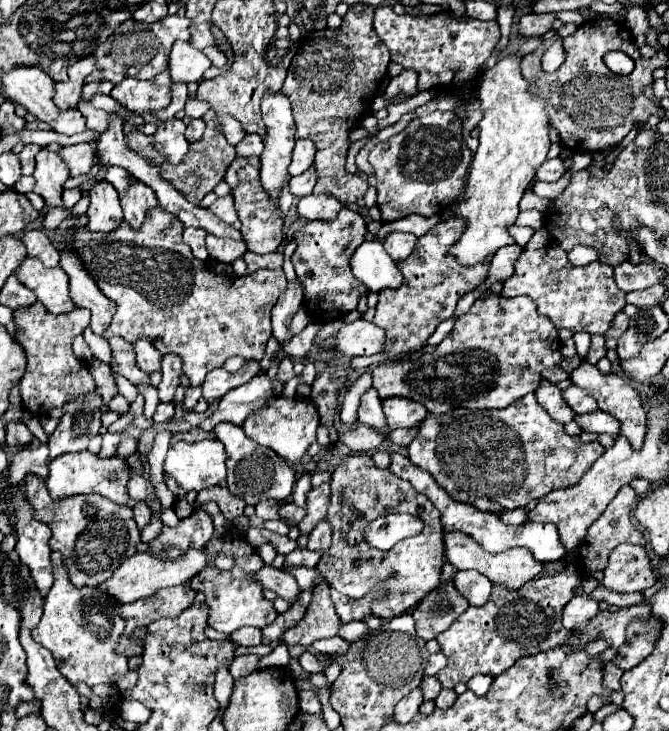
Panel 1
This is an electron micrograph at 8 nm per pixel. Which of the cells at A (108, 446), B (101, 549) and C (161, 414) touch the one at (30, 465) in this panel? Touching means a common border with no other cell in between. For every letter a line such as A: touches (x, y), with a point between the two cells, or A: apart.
A: apart
B: touches (32, 473)
C: apart

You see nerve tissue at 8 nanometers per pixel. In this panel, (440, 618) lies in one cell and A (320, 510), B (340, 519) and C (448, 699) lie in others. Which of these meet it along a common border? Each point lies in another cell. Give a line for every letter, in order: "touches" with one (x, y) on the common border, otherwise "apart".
A: apart
B: touches (434, 589)
C: apart

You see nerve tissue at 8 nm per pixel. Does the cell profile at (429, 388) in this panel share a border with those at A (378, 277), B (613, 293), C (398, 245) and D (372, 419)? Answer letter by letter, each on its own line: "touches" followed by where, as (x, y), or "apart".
A: apart
B: touches (535, 307)
C: apart
D: touches (377, 394)

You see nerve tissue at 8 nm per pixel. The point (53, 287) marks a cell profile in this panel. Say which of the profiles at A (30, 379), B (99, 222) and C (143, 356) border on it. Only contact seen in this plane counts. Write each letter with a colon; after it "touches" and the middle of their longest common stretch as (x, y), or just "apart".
A: touches (54, 313)
B: apart
C: apart

